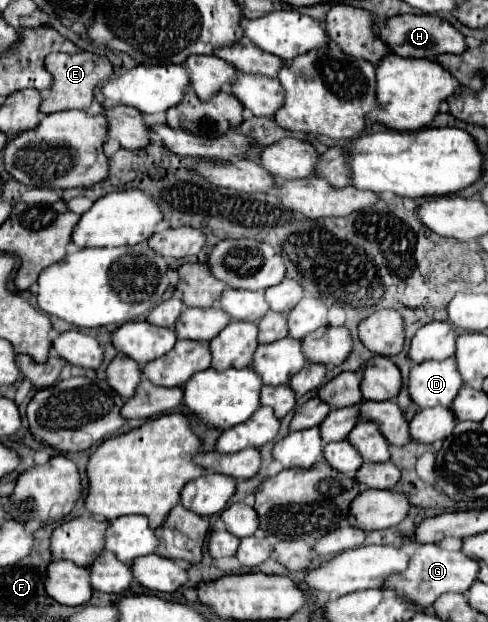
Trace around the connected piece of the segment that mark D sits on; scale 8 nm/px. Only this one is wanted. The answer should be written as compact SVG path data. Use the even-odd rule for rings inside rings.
M456 358L426 360L414 364L408 378L410 398L420 406L450 406L464 386L462 376L456 368Z

